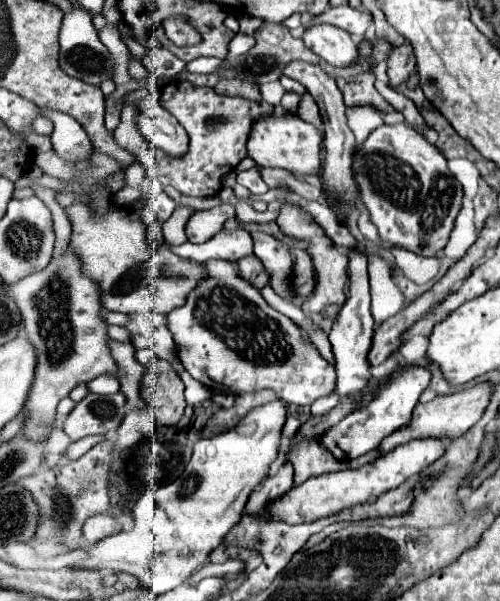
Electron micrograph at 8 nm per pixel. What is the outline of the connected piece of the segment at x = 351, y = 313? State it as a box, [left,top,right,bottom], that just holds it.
[329,250,373,398]

